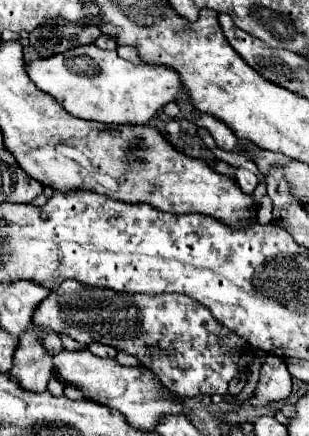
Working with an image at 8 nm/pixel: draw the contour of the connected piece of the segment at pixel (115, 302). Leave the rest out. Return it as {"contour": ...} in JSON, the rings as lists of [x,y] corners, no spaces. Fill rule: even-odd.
{"contour":[[[65,280],[47,300],[41,300],[35,310],[35,324],[43,324],[51,332],[67,334],[83,344],[101,342],[129,352],[155,372],[165,388],[183,398],[229,394],[229,382],[257,358],[257,348],[233,330],[223,328],[203,304],[183,294],[131,296]]]}

